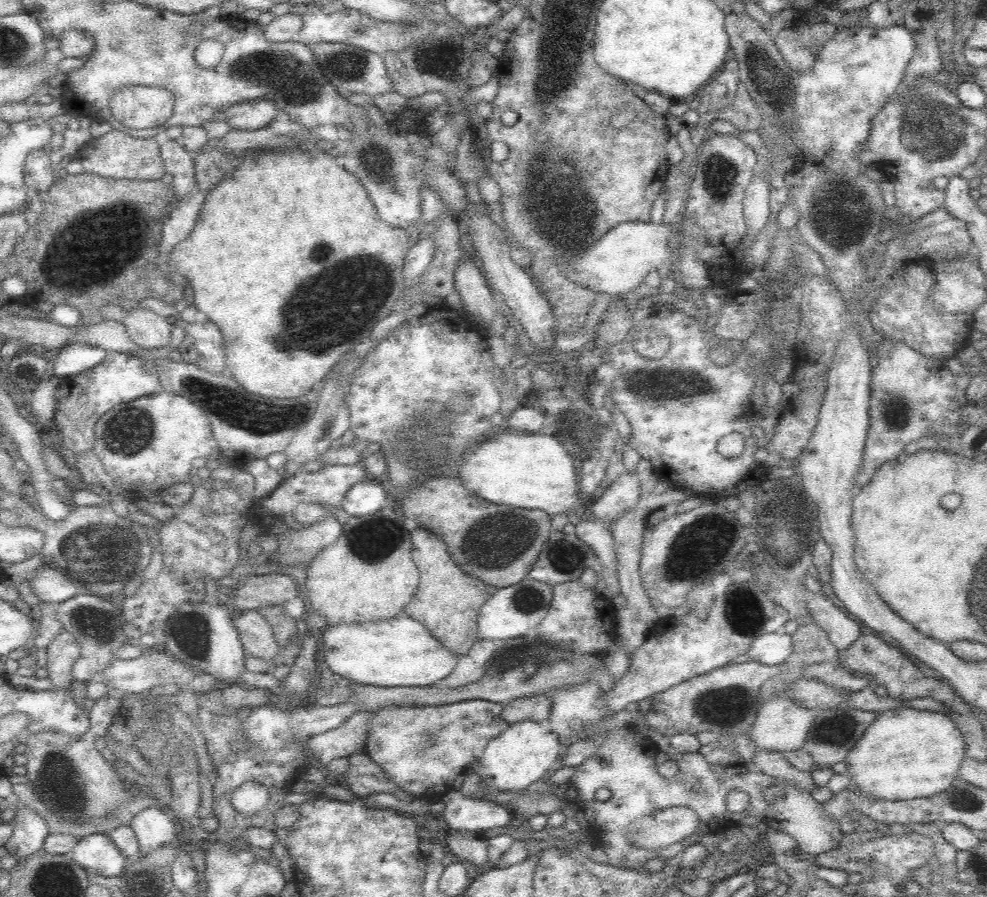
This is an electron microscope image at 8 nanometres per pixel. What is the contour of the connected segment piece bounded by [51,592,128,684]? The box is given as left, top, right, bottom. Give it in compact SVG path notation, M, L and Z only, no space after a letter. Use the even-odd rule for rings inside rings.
M79 592L72 599L64 600L64 603L52 603L51 612L55 614L56 621L62 625L64 630L71 632L80 645L80 654L73 667L74 679L84 684L90 682L99 673L109 666L115 658L118 648L126 644L124 630L128 622L124 620L124 614L118 606L104 598L96 598L94 594L88 596L88 592Z

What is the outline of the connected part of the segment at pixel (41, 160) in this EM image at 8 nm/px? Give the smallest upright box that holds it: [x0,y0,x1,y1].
[24,149,55,192]

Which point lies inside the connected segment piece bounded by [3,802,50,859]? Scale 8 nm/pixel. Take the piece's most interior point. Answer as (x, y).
(30, 831)

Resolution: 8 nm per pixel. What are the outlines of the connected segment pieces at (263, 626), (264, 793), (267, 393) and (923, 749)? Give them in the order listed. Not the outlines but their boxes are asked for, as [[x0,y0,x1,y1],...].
[[233,610,278,659],[231,780,269,814],[168,139,414,398],[846,706,965,800]]

